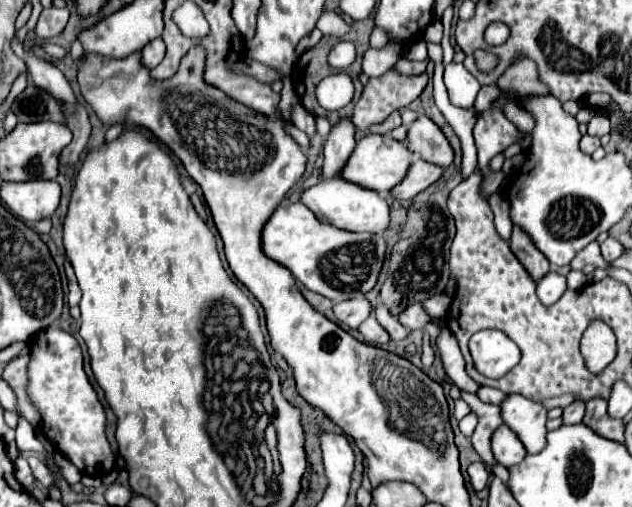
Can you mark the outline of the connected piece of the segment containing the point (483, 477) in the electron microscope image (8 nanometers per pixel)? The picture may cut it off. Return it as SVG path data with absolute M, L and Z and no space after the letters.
M472 463L468 467L468 477L470 477L470 483L476 491L482 491L490 481L490 473L488 473L484 463Z

